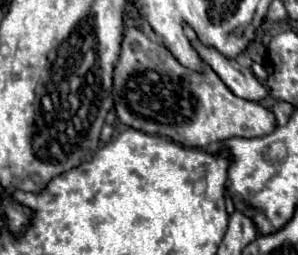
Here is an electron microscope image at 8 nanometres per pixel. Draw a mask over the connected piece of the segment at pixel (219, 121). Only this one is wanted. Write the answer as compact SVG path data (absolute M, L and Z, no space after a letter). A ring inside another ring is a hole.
M138 29L124 31L120 61L114 71L114 109L124 125L150 135L170 137L184 147L206 147L210 143L220 143L230 137L262 137L272 133L276 127L272 111L264 109L258 103L236 97L210 67L204 73L182 67L162 43L150 41Z

